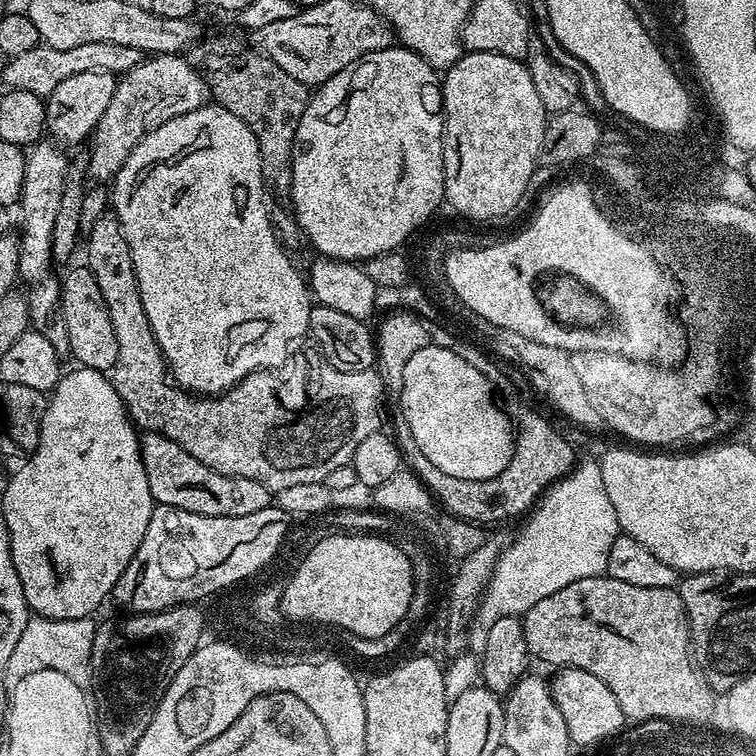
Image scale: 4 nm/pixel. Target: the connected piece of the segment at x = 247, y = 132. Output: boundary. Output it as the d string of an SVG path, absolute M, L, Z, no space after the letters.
M215 102L205 103L203 108L195 108L178 118L170 118L170 122L162 122L162 126L144 135L111 181L110 204L130 250L138 294L142 298L142 310L150 322L150 330L168 365L171 379L186 392L204 398L215 398L233 388L239 380L245 380L252 372L279 369L289 359L293 351L292 343L309 335L308 323L314 300L310 295L308 281L292 265L292 260L288 257L291 255L281 246L276 231L272 229L270 208L269 205L264 205L264 195L266 189L262 178L260 151L250 126L246 126L242 118L234 118L230 110Z

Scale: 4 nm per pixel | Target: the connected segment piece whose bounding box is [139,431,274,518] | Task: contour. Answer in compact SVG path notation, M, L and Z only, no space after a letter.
M145 431L139 441L146 482L150 482L150 494L156 504L178 506L178 510L190 510L194 514L206 514L214 518L238 518L242 514L266 510L273 503L272 489L262 486L262 482L254 482L254 478L218 474L218 470L202 466L202 462L194 458L194 454L186 454L186 450L178 446L178 442L162 434Z

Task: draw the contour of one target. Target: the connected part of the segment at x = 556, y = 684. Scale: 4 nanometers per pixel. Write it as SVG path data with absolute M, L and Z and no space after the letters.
M561 668L556 674L550 680L552 697L558 710L562 710L562 722L566 722L568 739L573 745L596 744L599 740L608 739L611 741L625 727L623 724L626 724L626 717L622 706L618 706L614 690L610 690L602 678L594 678L594 674L586 674L586 670L577 668Z

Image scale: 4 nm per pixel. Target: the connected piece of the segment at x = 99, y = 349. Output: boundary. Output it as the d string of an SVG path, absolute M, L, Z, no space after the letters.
M87 266L69 267L60 282L59 319L66 326L67 351L72 352L75 363L82 368L93 368L95 372L111 373L118 358L118 338L114 338L114 326L110 322L110 310L106 310L106 298L98 286L98 278Z

